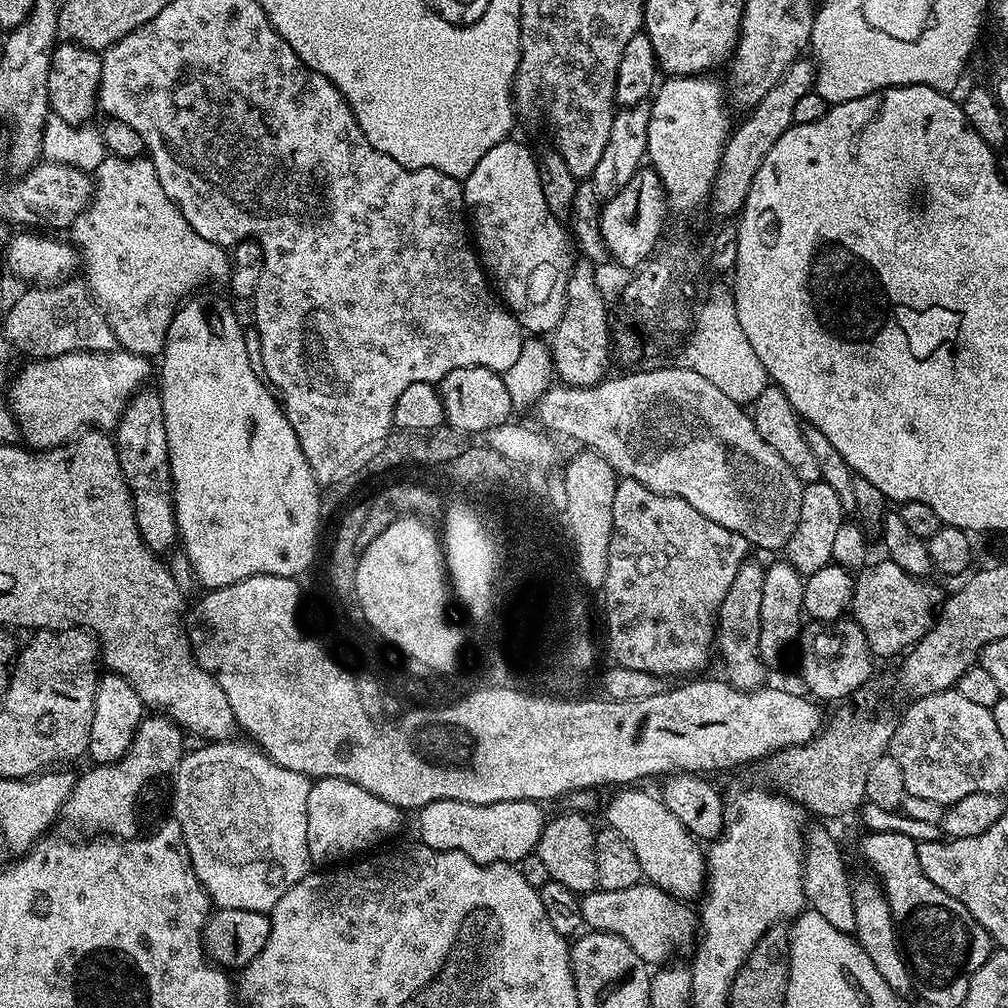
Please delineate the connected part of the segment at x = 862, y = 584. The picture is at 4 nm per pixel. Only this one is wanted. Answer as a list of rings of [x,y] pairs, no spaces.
[[[887,558],[859,569],[854,580],[856,589],[852,595],[850,616],[856,621],[862,634],[866,634],[866,642],[873,657],[899,657],[930,631],[942,600],[942,595],[932,582],[928,578],[906,574],[902,566]]]

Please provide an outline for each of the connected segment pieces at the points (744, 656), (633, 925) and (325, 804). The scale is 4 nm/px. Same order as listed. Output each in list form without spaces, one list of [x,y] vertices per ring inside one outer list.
[[[745,562],[734,582],[730,582],[730,590],[726,590],[726,598],[722,598],[722,606],[716,615],[715,651],[720,651],[720,660],[724,663],[723,679],[736,688],[751,690],[765,683],[766,665],[760,656],[760,627],[762,626],[762,584],[764,582],[765,565]]]
[[[641,882],[630,886],[626,890],[602,890],[597,888],[594,892],[586,892],[580,896],[580,909],[584,919],[584,928],[593,932],[609,932],[618,934],[622,942],[634,949],[634,954],[638,954],[644,959],[644,963],[649,966],[660,966],[672,956],[672,952],[680,952],[683,948],[691,949],[698,936],[698,916],[692,912],[687,903],[676,899],[670,892],[663,892],[654,884]]]
[[[322,776],[313,779],[310,798],[306,798],[306,846],[309,861],[316,866],[332,866],[359,857],[356,856],[359,852],[390,839],[399,830],[404,816],[401,809],[378,798],[378,794],[370,794],[370,790],[362,790],[362,786],[346,778]]]

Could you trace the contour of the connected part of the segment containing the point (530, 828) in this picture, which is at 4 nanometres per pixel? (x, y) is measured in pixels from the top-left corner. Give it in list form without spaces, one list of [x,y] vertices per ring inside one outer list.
[[[453,800],[430,802],[425,808],[419,809],[420,836],[419,843],[430,846],[439,852],[461,852],[471,860],[480,864],[512,864],[519,862],[523,856],[535,853],[536,843],[546,823],[546,815],[535,800],[511,800],[497,804],[467,804]]]

